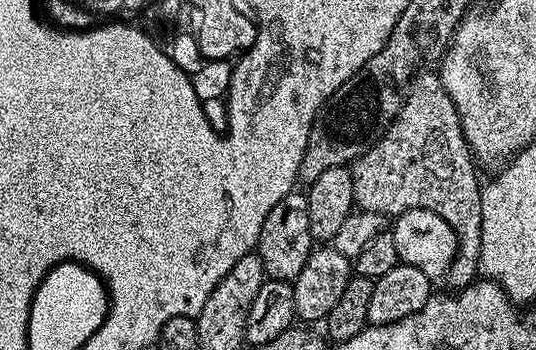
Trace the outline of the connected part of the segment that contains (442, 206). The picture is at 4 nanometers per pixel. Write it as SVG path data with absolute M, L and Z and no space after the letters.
M423 69L418 72L418 74L415 75L413 79L411 79L409 86L406 88L405 91L405 98L402 100L402 107L400 108L399 112L397 112L395 120L392 121L391 124L388 125L388 127L385 128L382 135L379 136L379 140L377 142L372 143L371 148L369 148L366 153L363 154L359 159L355 160L354 163L350 164L351 169L351 176L353 177L353 197L355 198L355 207L362 209L364 211L384 211L387 213L398 213L401 211L408 211L409 209L429 209L433 213L437 213L437 217L445 217L445 221L449 224L450 227L452 227L455 230L455 236L457 237L457 241L459 244L457 245L457 253L455 254L454 261L451 262L451 267L449 270L447 270L446 276L445 276L445 283L448 283L448 288L451 289L462 289L464 287L469 286L470 283L476 282L477 276L480 274L479 269L479 258L481 257L481 179L478 179L477 176L475 176L475 167L477 168L476 160L473 158L471 153L471 146L467 143L467 138L463 135L463 126L461 125L461 121L459 120L459 114L457 113L457 109L453 105L453 101L449 97L449 93L444 89L443 82L439 80L438 74L434 70L429 71L431 69Z

